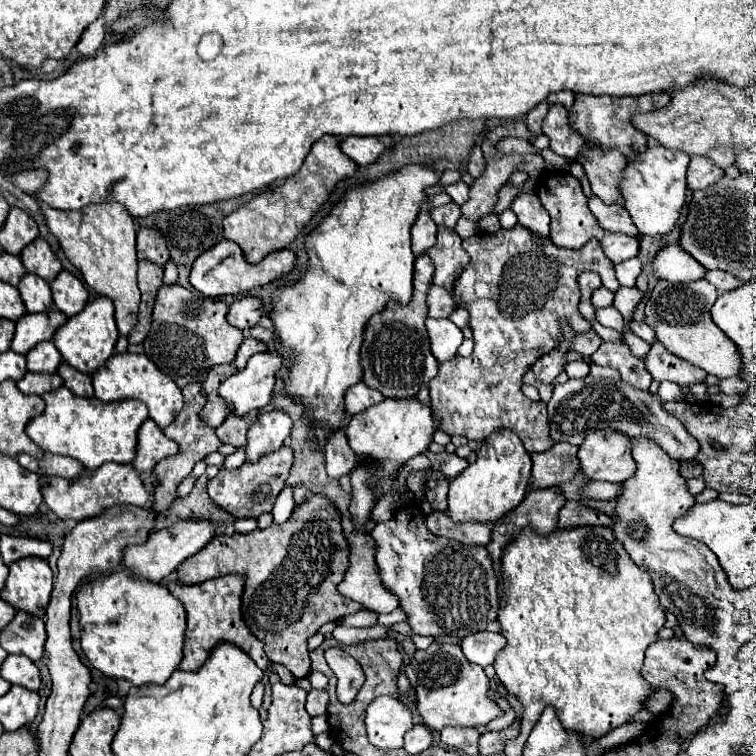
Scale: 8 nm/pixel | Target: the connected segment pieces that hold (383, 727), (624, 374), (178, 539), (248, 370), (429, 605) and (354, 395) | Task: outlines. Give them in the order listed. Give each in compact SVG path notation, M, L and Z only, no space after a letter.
M376 697L366 709L368 739L378 749L400 749L404 733L412 727L412 713L394 697Z
M602 341L598 351L592 355L592 363L616 369L622 381L636 389L648 391L652 383L650 373L644 369L644 361L636 357L622 341Z
M194 519L176 521L170 527L152 531L148 535L146 543L130 545L128 549L124 549L124 565L130 567L138 577L144 577L148 581L156 581L158 583L164 577L172 575L182 561L186 561L188 557L196 555L214 535L216 535L216 529L214 529L214 525L210 525L210 521L194 521Z
M266 351L254 355L242 371L228 377L222 383L220 393L234 405L234 415L246 415L268 405L276 383L276 373L282 367L286 367L286 359L278 351Z
M412 501L410 505L402 507L402 509L396 509L394 511L394 517L390 517L388 521L382 521L374 527L372 531L372 537L378 541L378 553L376 553L376 563L380 567L380 577L382 577L382 583L394 593L398 595L400 599L400 607L408 613L408 619L410 619L410 627L416 635L454 635L454 637L466 637L466 635L472 635L472 633L478 633L478 631L484 631L486 625L490 621L496 619L498 615L498 583L496 583L496 575L494 575L494 569L492 569L492 559L490 559L490 553L486 551L486 547L482 545L458 545L458 541L448 541L448 537L434 537L434 533L430 533L430 529L426 529L426 513L420 509L420 503Z
M356 383L352 385L346 395L344 395L344 407L350 415L356 415L356 413L362 413L364 409L368 409L370 405L376 405L380 403L384 397L382 393L378 393L376 389L370 389L368 385L364 383Z

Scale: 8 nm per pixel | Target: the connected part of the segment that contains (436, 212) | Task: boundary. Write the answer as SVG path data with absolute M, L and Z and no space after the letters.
M448 203L442 207L434 207L432 209L432 219L436 225L444 225L448 229L454 229L456 221L460 217L460 207L456 203Z

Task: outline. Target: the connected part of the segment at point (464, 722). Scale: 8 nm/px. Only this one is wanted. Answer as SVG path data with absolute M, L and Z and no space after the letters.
M432 643L424 651L416 651L404 665L404 675L416 691L416 711L426 727L442 731L444 727L478 727L488 725L504 711L488 699L488 677L480 665L470 663L458 645Z

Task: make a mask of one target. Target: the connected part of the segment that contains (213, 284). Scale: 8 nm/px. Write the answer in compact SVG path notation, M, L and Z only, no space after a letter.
M222 239L218 245L214 245L214 249L208 249L206 253L202 253L202 257L194 261L190 271L190 285L206 297L238 295L238 293L246 293L250 289L268 285L272 281L278 281L284 275L288 275L294 267L296 267L296 255L290 249L270 253L264 261L260 261L258 265L252 265L246 261L240 245L236 245L234 241Z

